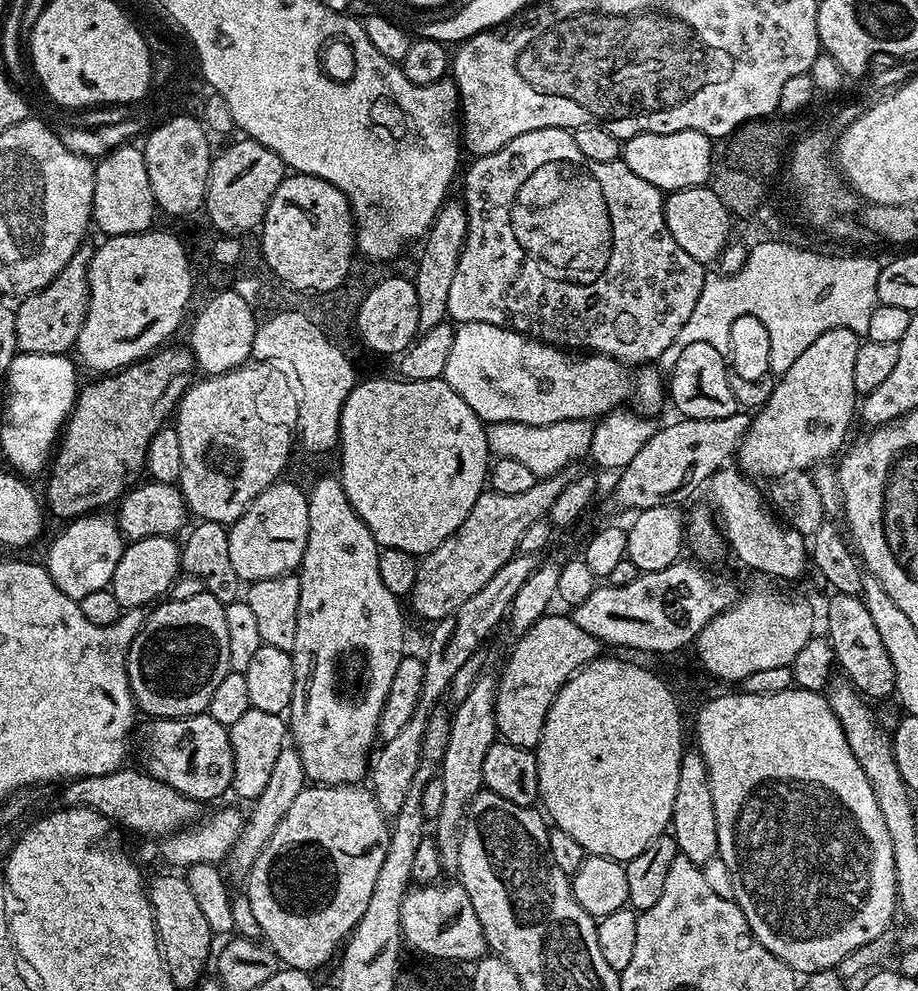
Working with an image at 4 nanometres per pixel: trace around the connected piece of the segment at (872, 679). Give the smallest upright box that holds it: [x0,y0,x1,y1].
[826,594,896,701]

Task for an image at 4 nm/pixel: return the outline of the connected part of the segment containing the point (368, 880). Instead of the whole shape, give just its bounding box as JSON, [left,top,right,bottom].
[246,784,389,974]

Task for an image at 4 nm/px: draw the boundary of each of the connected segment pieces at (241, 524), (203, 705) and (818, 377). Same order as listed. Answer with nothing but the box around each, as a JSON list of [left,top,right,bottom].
[[228,482,308,582],[126,590,230,718],[738,328,861,478]]

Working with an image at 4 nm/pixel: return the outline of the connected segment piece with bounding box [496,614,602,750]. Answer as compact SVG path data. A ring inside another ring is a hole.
M546 614L541 620L536 620L534 626L530 626L530 630L526 630L517 639L520 641L513 646L512 653L509 654L508 661L504 664L504 669L498 672L496 682L496 730L499 739L514 746L535 750L542 738L542 726L546 722L546 714L550 710L558 690L562 690L564 683L579 668L585 668L591 660L597 659L602 652L601 642L590 634L586 634L586 630L582 630L582 626L578 626L578 622L574 622L571 615L552 615Z

